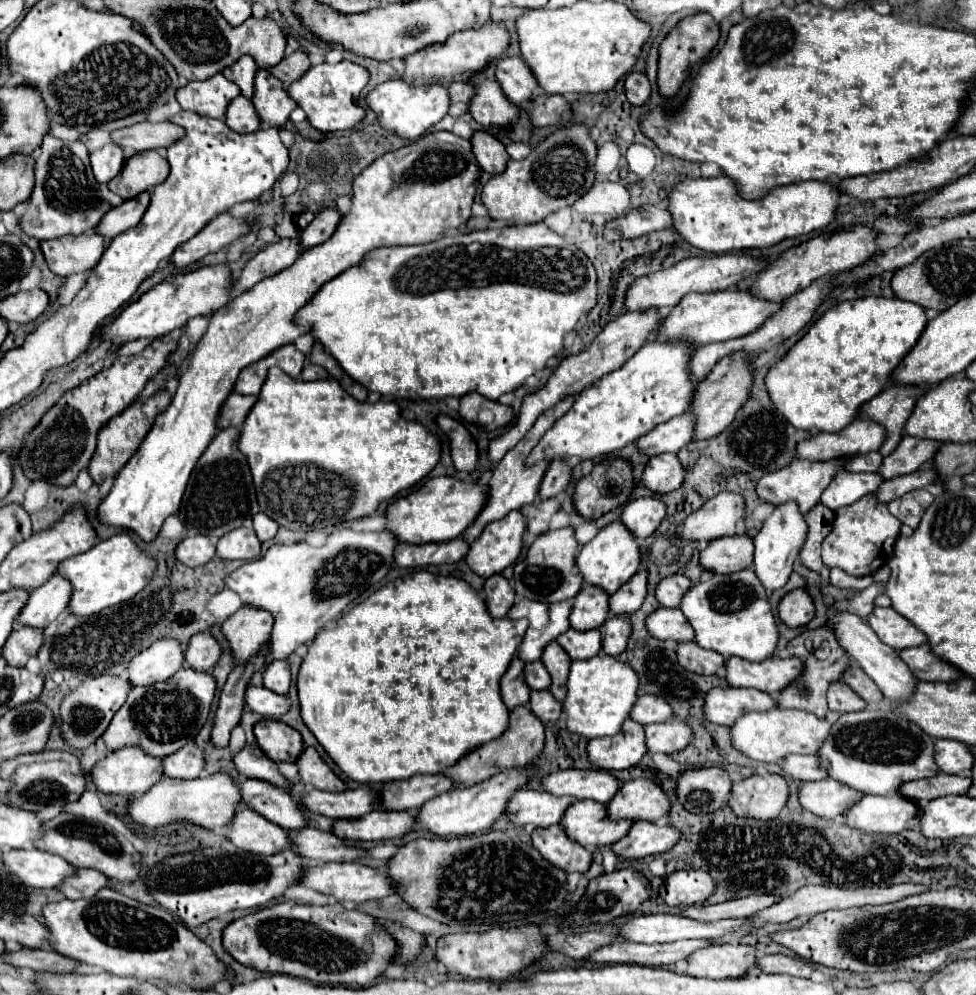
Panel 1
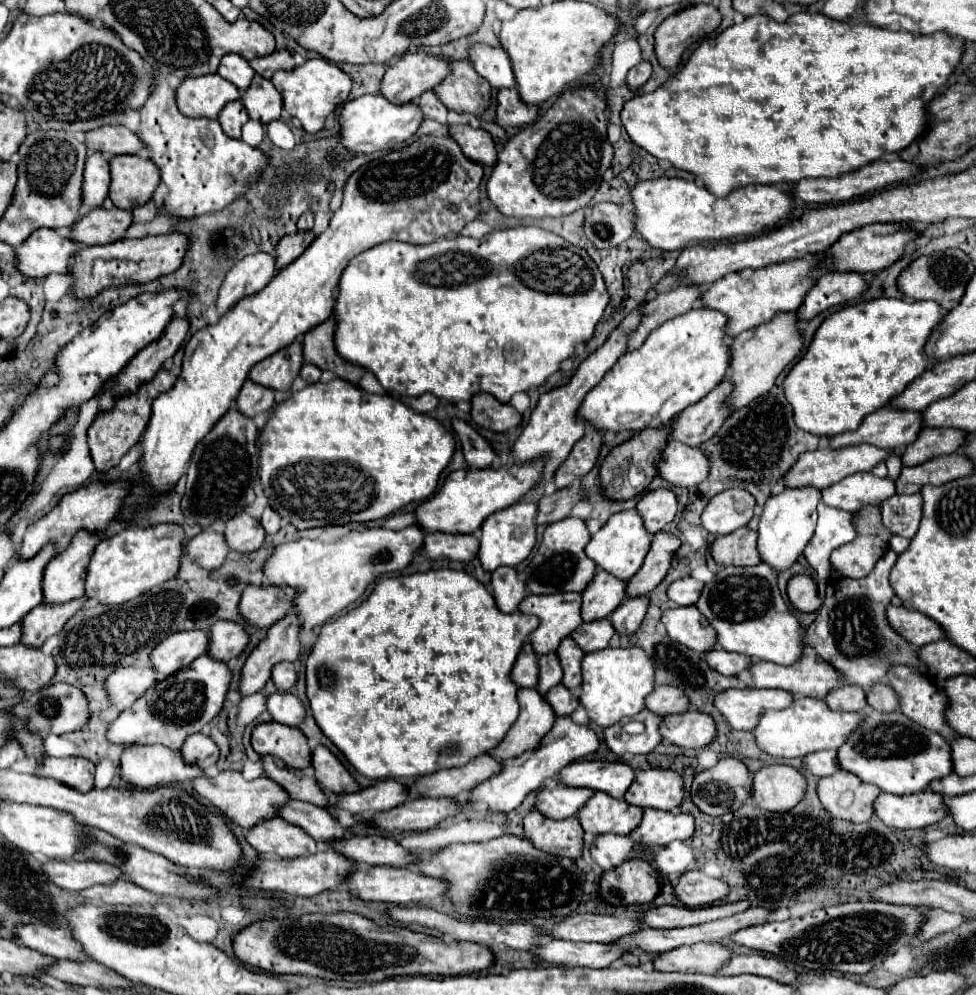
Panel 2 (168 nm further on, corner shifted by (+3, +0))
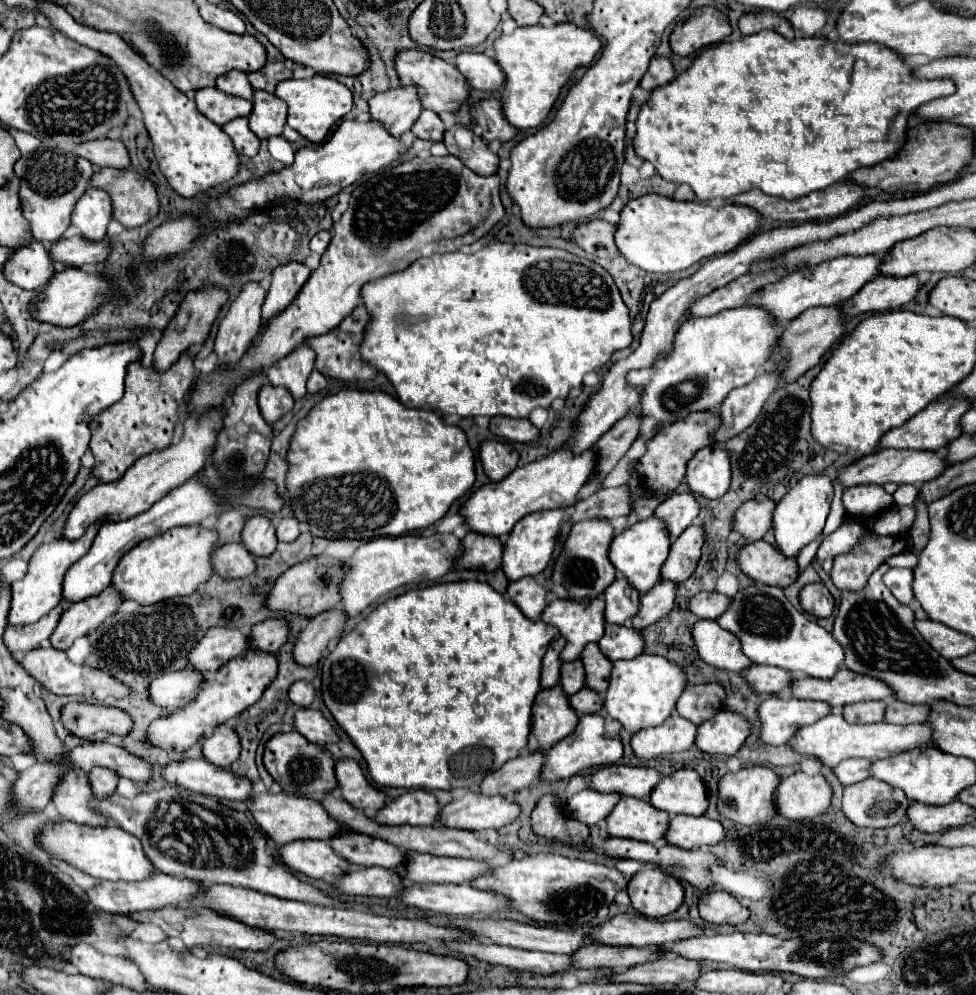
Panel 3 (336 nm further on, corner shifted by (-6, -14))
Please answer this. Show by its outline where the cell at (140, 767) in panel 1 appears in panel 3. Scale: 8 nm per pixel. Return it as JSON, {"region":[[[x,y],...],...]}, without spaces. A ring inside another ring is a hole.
{"region":[[[207,760],[169,762],[169,766],[163,768],[163,776],[187,790],[213,798],[239,800],[245,804],[251,800],[251,780],[237,776],[229,768],[209,764]]]}

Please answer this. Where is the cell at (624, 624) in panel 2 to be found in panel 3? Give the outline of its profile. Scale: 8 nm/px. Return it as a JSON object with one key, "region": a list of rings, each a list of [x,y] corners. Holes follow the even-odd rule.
{"region":[[[661,580],[649,592],[645,592],[641,596],[641,608],[639,608],[637,616],[631,618],[633,628],[643,630],[645,626],[649,626],[649,624],[661,620],[665,614],[669,614],[669,610],[673,608],[673,602],[675,602],[675,592],[677,592],[677,584],[671,580]]]}

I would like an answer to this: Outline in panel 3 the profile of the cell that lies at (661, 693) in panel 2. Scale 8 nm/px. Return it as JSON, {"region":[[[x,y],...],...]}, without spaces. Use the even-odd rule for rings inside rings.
{"region":[[[713,682],[713,684],[695,684],[687,686],[685,692],[677,700],[677,714],[685,716],[687,720],[701,724],[709,718],[713,718],[725,702],[725,690]]]}

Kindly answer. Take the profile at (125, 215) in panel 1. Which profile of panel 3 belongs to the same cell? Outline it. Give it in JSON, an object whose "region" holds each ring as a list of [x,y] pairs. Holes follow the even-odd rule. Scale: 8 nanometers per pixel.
{"region":[[[73,236],[67,240],[59,240],[49,246],[49,254],[53,260],[53,268],[85,268],[85,264],[99,264],[109,256],[109,244],[89,242],[81,236]]]}

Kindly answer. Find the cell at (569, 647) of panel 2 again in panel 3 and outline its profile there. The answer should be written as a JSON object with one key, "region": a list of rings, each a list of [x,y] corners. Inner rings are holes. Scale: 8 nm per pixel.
{"region":[[[587,644],[581,652],[581,660],[585,664],[587,674],[587,688],[605,694],[605,688],[609,686],[609,672],[613,668],[613,662],[599,652],[597,644]]]}

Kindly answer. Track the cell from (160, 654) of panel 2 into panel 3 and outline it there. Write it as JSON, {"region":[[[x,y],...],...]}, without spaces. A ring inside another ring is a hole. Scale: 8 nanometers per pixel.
{"region":[[[211,628],[197,648],[189,654],[189,664],[199,672],[215,672],[231,658],[245,654],[249,636],[233,628]]]}

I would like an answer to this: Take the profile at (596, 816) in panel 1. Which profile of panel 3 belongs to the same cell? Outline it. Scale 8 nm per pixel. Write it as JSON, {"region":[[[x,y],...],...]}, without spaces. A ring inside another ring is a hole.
{"region":[[[621,798],[613,812],[607,816],[607,832],[609,836],[663,844],[669,820],[669,814],[653,808],[649,800]]]}

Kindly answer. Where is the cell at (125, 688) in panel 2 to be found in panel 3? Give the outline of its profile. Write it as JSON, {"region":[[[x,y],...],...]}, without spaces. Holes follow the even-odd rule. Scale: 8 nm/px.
{"region":[[[195,668],[165,672],[151,682],[149,698],[153,704],[165,706],[165,708],[179,708],[189,704],[197,696],[203,680],[205,676]]]}

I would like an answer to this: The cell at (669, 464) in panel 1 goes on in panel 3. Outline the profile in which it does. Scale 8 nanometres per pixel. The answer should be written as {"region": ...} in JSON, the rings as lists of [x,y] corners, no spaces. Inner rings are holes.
{"region":[[[719,444],[699,450],[687,464],[687,482],[695,494],[721,498],[731,484],[729,454]]]}

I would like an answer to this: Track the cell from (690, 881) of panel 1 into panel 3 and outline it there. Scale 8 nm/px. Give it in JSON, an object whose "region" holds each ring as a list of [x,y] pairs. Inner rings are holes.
{"region":[[[709,892],[699,902],[699,916],[709,924],[739,926],[749,918],[749,910],[727,892]]]}

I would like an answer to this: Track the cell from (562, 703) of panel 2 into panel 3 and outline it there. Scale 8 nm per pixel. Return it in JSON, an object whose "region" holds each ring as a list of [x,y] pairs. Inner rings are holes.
{"region":[[[581,688],[581,692],[573,694],[569,700],[577,714],[595,714],[603,710],[603,698],[589,688]]]}

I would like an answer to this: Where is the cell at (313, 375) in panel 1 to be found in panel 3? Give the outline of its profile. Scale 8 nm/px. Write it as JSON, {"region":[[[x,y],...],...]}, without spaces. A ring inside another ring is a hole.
{"region":[[[313,370],[311,376],[309,376],[309,380],[307,380],[307,392],[319,392],[319,390],[323,390],[325,386],[327,386],[327,378],[325,378],[321,372]]]}

